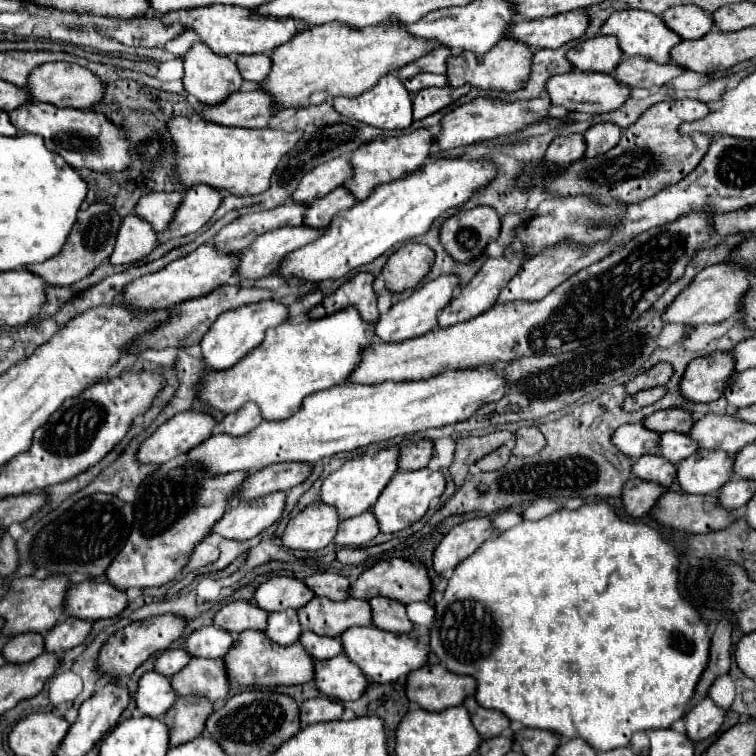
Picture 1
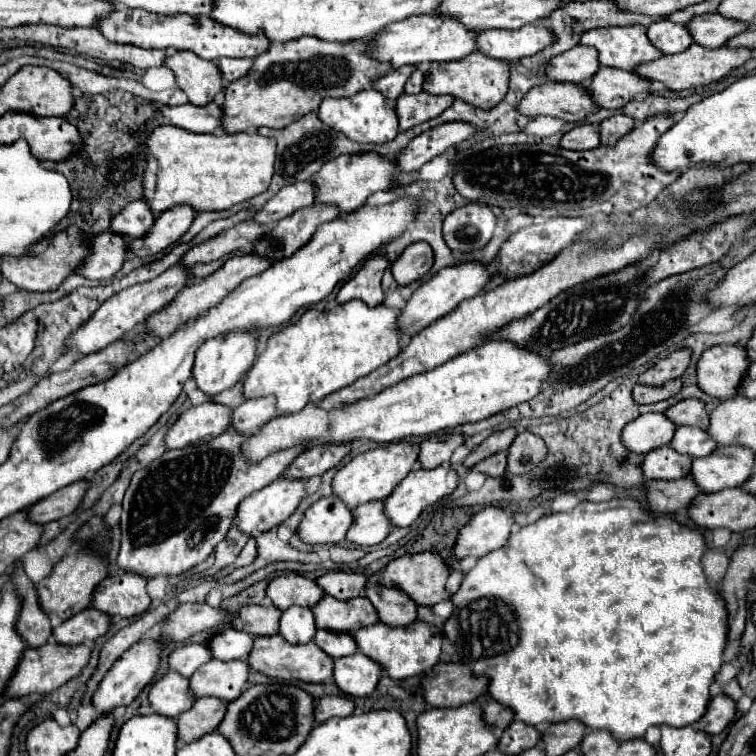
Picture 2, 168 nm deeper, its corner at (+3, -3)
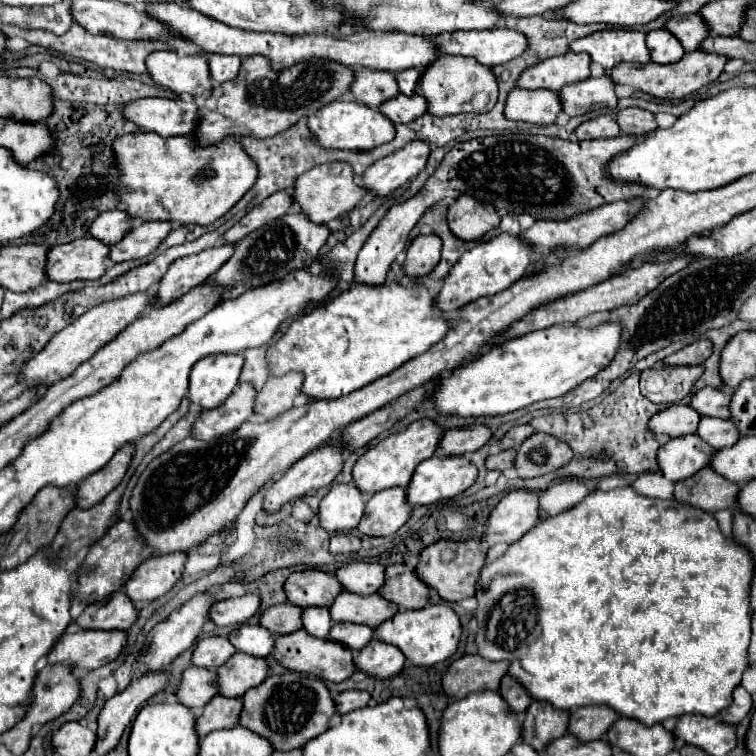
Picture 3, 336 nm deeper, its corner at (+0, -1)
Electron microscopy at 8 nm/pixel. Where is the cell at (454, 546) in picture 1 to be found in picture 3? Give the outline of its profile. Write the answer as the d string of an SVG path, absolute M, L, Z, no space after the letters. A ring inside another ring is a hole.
M514 489L502 497L486 523L484 541L492 547L496 543L514 543L524 537L540 519L538 495L534 491Z

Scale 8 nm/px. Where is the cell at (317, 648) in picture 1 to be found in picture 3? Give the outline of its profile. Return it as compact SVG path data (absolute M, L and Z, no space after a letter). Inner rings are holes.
M336 623L330 631L332 641L338 641L350 647L352 651L360 651L372 637L374 637L372 627L360 623Z

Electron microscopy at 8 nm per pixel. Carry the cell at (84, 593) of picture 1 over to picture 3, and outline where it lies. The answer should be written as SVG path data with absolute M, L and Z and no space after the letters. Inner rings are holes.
M166 553L166 555L152 555L148 557L128 579L126 591L128 597L138 603L154 601L166 595L176 581L180 581L184 565L188 561L188 553Z

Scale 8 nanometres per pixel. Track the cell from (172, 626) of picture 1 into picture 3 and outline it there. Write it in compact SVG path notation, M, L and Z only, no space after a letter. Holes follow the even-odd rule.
M256 593L224 599L212 607L212 623L214 625L242 625L248 619L252 619L258 609L260 609L260 597Z

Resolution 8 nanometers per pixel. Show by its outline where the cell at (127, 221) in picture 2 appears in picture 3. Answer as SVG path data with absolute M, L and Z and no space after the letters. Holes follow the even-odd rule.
M114 209L114 211L106 211L94 219L88 227L88 235L106 245L112 245L124 237L124 231L128 231L130 225L132 225L132 219L128 219L128 215L124 215L124 211Z

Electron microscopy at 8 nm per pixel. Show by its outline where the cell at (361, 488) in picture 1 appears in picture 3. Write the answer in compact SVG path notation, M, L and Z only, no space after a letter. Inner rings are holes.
M418 419L410 423L404 431L388 435L356 461L352 471L354 483L360 487L364 495L374 495L376 491L382 491L388 487L408 487L416 465L438 451L442 435L444 435L444 429L432 419Z

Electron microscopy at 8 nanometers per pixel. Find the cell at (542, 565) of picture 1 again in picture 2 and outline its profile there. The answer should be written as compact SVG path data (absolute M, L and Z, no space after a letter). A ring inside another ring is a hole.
M611 499L605 503L579 503L569 513L551 513L539 521L525 525L511 533L507 543L481 557L477 565L465 573L459 591L451 597L455 611L443 625L443 635L455 645L457 657L469 665L475 675L485 675L489 679L489 695L515 711L515 717L527 725L537 727L539 723L557 723L579 719L589 729L605 729L617 741L631 741L645 735L651 725L671 725L687 727L699 721L709 703L709 685L721 667L721 655L727 641L727 611L723 599L713 593L707 585L701 557L705 553L703 535L697 529L689 529L673 521L671 517L653 515L641 509L633 499ZM621 629L621 631L619 631ZM555 691L559 699L553 701Z

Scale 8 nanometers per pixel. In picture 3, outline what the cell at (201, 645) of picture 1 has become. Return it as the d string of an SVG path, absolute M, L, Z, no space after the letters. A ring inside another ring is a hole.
M248 623L230 633L230 641L236 645L236 649L254 657L268 657L274 651L274 639L276 635L272 635L268 629Z

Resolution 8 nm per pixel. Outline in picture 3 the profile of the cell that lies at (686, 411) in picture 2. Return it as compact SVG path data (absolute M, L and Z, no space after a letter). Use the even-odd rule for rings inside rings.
M704 387L700 389L694 397L692 397L692 407L700 413L700 415L708 415L708 417L720 417L720 419L728 419L730 417L730 399L732 393L724 393L718 387Z

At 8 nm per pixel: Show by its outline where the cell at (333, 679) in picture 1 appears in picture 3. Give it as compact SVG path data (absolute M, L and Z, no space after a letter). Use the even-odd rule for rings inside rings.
M372 639L364 649L354 653L354 663L360 671L374 675L378 679L388 679L392 675L398 675L406 663L404 653L380 639Z

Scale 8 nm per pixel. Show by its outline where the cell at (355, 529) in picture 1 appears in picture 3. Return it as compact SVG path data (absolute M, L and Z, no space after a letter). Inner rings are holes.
M392 487L378 491L366 503L364 519L358 525L358 531L370 537L384 537L396 533L412 515L412 507L406 499L404 487Z

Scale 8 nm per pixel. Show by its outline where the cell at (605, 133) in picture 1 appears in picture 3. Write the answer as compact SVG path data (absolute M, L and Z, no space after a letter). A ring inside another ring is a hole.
M638 107L618 111L616 121L620 125L622 135L648 135L650 131L658 127L654 113L638 109Z

